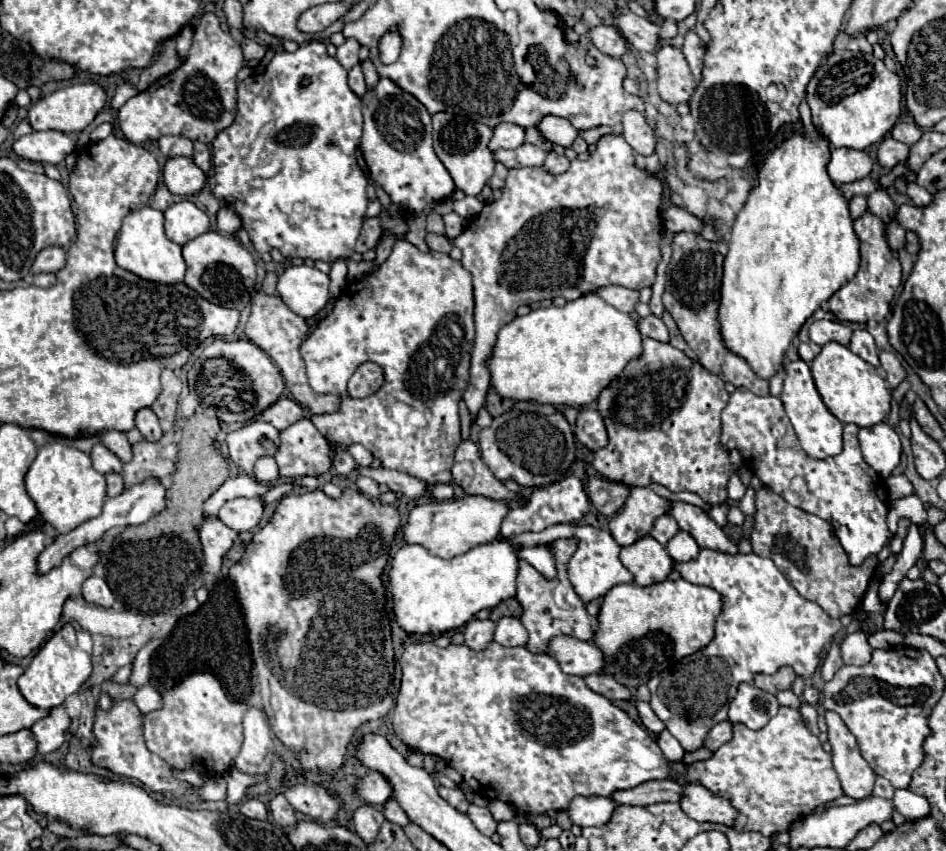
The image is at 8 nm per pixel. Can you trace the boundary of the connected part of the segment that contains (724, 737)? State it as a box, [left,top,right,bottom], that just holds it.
[705,720,733,752]

